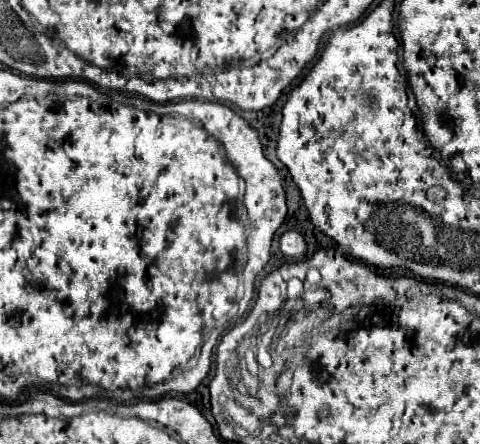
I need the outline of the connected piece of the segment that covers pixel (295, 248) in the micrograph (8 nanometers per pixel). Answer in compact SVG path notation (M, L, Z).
M286 231L286 233L282 233L278 243L280 243L280 251L282 251L286 257L300 259L300 257L304 257L304 253L306 253L304 237L302 237L298 231Z

